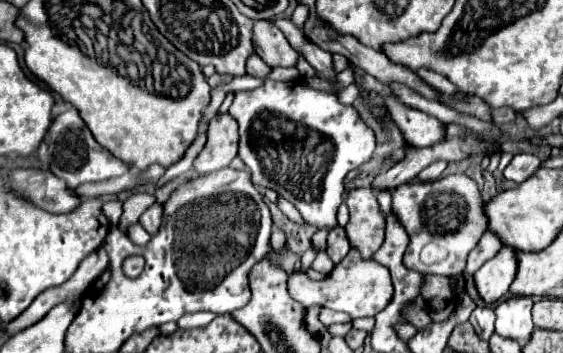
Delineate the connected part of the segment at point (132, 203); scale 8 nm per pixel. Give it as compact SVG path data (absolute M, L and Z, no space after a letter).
M132 194L132 196L124 202L124 214L122 214L120 224L118 224L120 232L126 234L128 228L138 222L138 218L142 216L142 212L144 212L152 202L154 202L154 196L150 196L150 194Z

